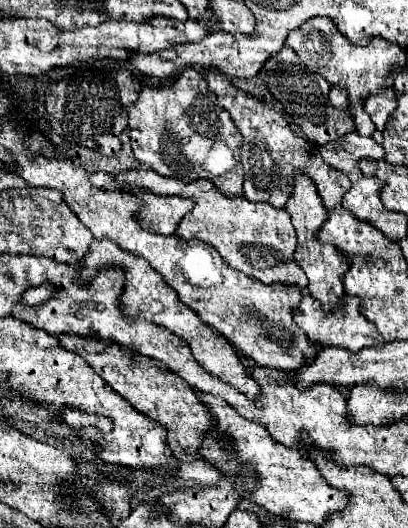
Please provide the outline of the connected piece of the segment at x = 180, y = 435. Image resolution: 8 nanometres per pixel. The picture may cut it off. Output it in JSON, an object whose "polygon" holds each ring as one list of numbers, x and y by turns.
{"polygon":[[64,334,60,336,60,344,66,350,72,350,82,358,86,358,86,362,90,362,96,374,100,374,136,410,164,424,168,428,168,446,176,458,180,458,182,462,192,462,200,458,198,448,202,444,204,432,212,424,212,416,204,408,204,404,200,404,200,400,194,396,194,390,190,388,188,382,178,378,174,372,168,372,162,364,154,362,148,356,124,352,116,344,100,338,90,338,90,336,82,338,82,336]]}

